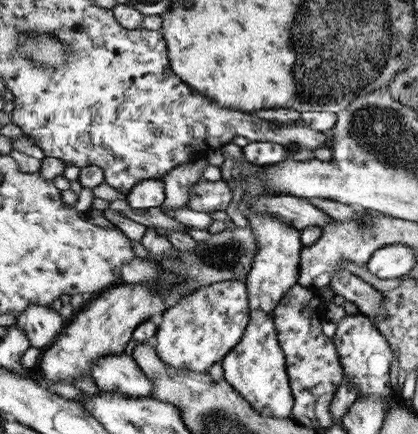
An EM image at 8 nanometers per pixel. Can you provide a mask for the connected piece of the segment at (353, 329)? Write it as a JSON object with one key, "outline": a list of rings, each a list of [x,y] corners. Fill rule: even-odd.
{"outline":[[[358,312],[344,316],[338,322],[336,334],[333,339],[337,346],[337,352],[341,356],[342,368],[345,369],[345,377],[348,377],[352,389],[358,389],[358,397],[374,395],[390,400],[390,362],[392,362],[392,346],[386,341],[384,335],[367,315]]]}

